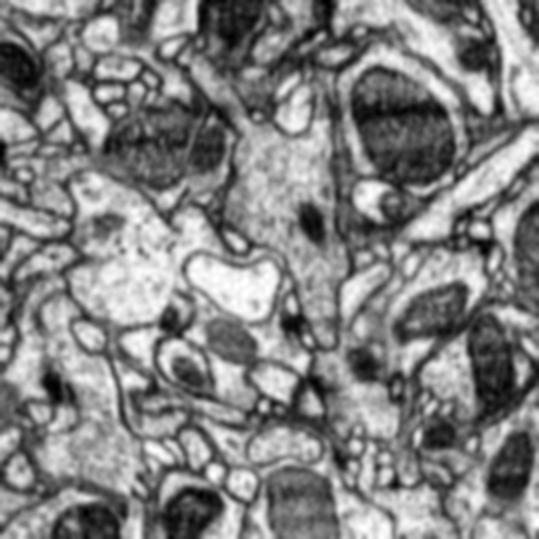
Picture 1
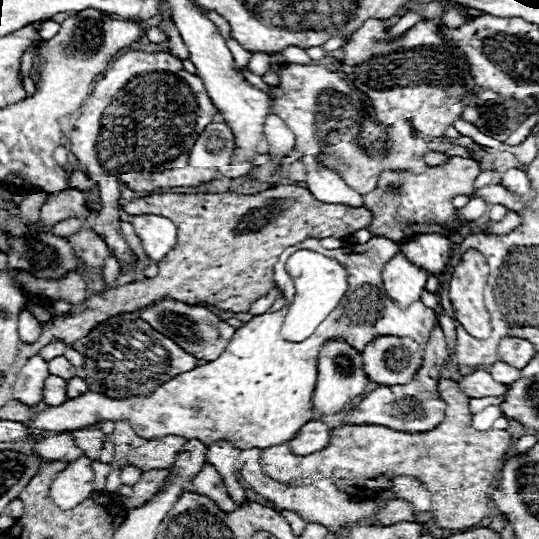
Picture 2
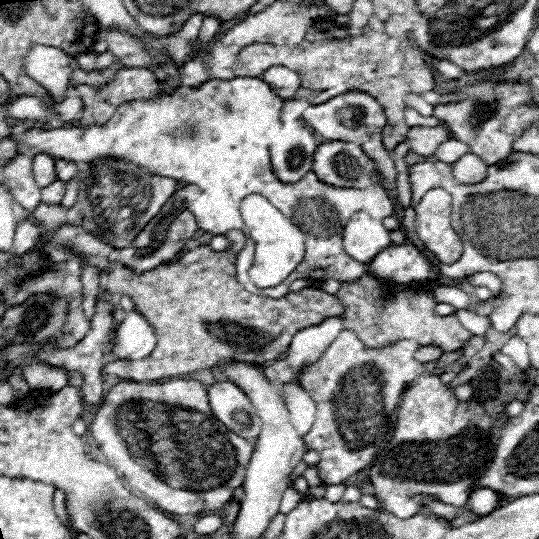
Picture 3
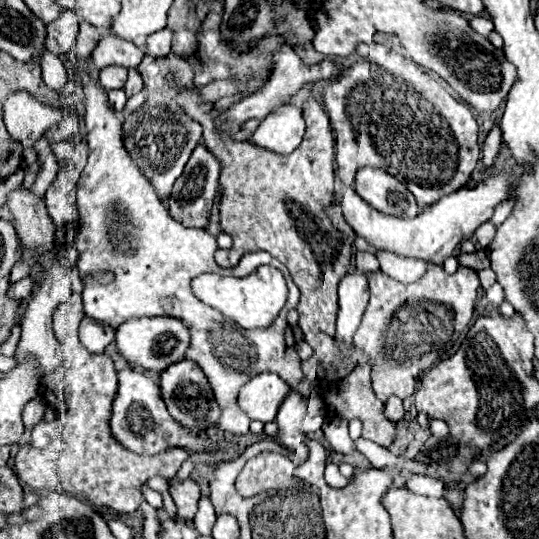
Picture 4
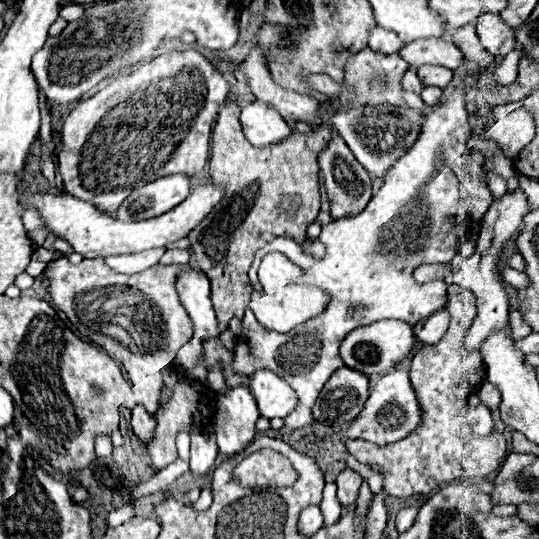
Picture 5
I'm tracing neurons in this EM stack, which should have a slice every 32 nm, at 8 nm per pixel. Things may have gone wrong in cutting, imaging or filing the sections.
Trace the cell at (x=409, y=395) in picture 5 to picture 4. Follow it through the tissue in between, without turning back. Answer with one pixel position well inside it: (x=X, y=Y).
(x=139, y=421)

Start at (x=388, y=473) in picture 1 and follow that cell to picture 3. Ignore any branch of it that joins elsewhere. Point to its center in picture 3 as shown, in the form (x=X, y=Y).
(x=514, y=223)

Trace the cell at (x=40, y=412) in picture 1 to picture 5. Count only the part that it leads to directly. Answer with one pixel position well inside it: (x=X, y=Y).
(x=488, y=393)

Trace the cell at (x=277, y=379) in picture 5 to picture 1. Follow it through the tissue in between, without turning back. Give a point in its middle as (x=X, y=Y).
(x=277, y=383)

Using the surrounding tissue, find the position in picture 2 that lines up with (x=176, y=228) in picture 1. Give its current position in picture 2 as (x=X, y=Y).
(x=218, y=354)

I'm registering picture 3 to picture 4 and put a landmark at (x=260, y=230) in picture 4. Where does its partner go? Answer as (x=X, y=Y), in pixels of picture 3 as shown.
(x=217, y=283)

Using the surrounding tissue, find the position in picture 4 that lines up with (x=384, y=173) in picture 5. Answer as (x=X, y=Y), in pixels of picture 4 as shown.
(x=157, y=185)

